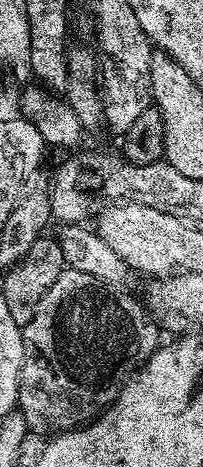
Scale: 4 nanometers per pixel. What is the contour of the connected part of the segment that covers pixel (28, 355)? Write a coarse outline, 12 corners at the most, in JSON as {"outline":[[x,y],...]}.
{"outline":[[64,268],[22,331],[17,410],[62,432],[157,348],[133,295]]}

